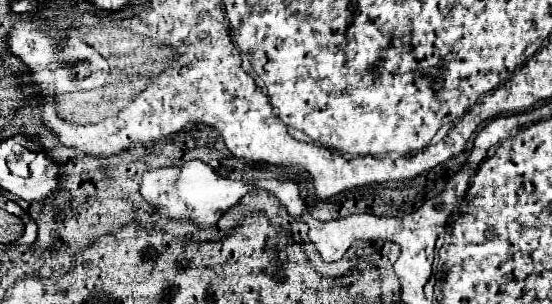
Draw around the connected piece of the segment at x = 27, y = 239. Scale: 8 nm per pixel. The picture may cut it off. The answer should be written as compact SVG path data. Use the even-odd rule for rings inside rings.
M24 211L24 219L22 219L22 223L24 223L24 235L22 235L22 243L24 245L32 245L34 241L36 241L36 223L32 221L32 217Z

